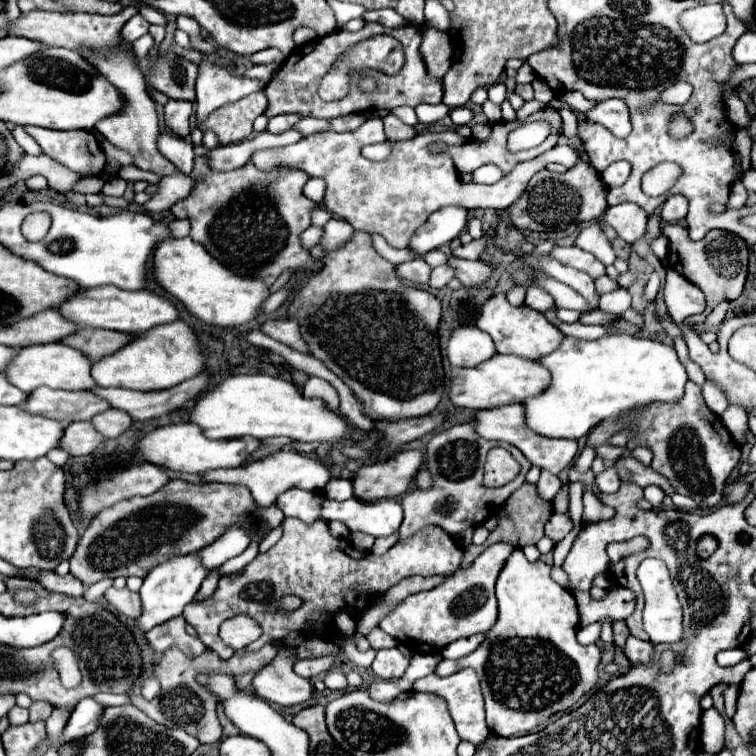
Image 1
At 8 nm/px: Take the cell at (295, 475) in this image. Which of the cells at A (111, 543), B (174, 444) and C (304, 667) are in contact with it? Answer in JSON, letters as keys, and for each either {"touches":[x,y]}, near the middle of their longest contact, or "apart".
{"A":{"touches":[247,489]},"B":{"touches":[223,468]},"C":"apart"}

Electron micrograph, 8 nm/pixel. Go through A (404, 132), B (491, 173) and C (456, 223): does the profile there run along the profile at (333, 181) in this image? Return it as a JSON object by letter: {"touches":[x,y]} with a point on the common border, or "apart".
{"A":{"touches":[405,139]},"B":{"touches":[486,183]},"C":{"touches":[431,214]}}

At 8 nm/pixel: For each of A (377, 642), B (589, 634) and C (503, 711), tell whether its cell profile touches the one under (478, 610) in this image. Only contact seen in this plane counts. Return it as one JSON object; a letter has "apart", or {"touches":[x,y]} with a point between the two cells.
{"A":{"touches":[389,634]},"B":"apart","C":{"touches":[495,594]}}

